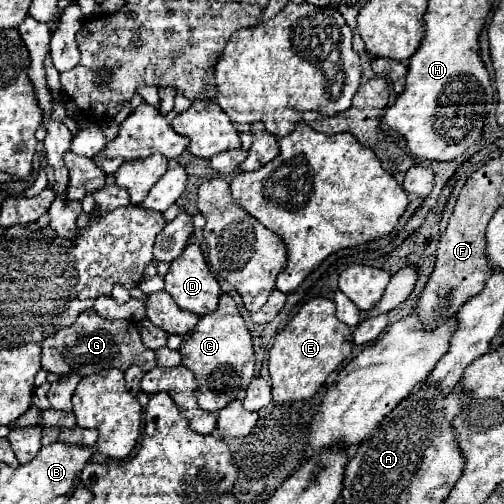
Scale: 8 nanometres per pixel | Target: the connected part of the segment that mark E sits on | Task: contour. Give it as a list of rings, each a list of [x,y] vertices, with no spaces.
[[[314,298],[306,302],[300,312],[276,336],[270,354],[268,370],[272,382],[272,398],[276,402],[308,400],[312,398],[326,378],[346,360],[352,352],[352,328],[342,324],[334,314],[334,304],[328,298]]]

